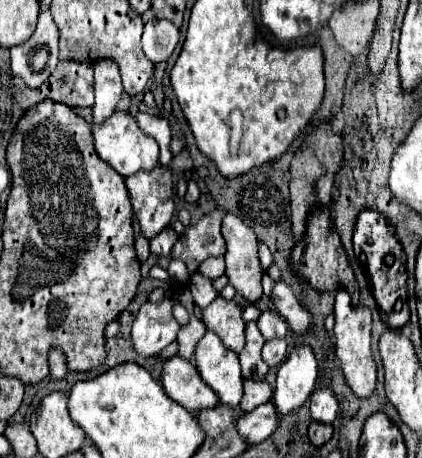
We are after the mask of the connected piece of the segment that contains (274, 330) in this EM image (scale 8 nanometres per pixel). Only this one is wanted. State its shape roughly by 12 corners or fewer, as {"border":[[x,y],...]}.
{"border":[[263,311],[259,331],[265,341],[287,335],[287,323],[273,311]]}

